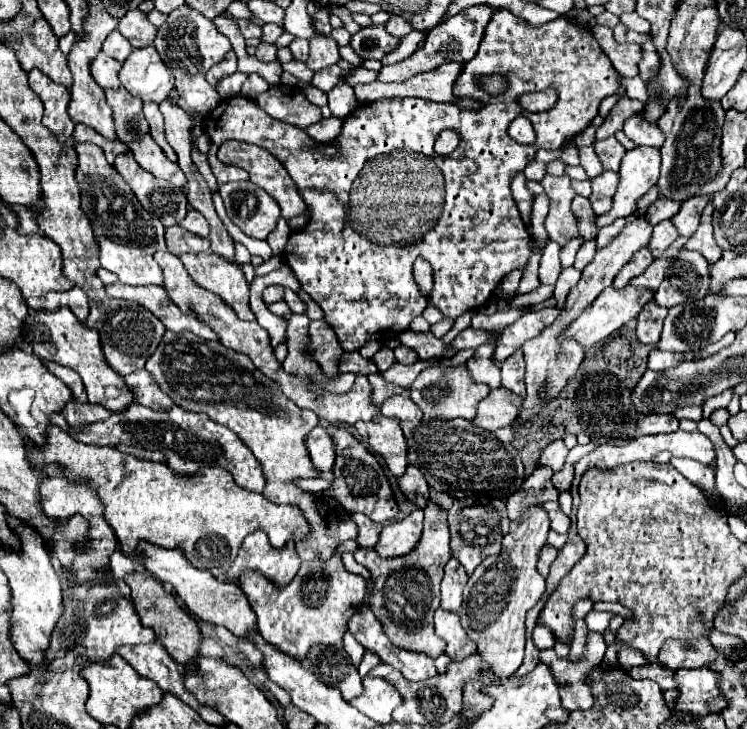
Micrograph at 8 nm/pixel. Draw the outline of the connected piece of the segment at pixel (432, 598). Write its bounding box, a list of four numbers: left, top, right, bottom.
[353,500,451,658]

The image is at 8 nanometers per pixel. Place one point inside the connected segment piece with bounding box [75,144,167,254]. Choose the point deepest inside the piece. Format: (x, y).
(108, 202)

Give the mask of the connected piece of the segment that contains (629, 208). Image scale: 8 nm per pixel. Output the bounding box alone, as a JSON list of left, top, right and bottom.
[595,148,661,228]

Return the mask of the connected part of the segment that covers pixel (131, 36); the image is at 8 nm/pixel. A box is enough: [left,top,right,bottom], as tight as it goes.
[117,10,157,48]

